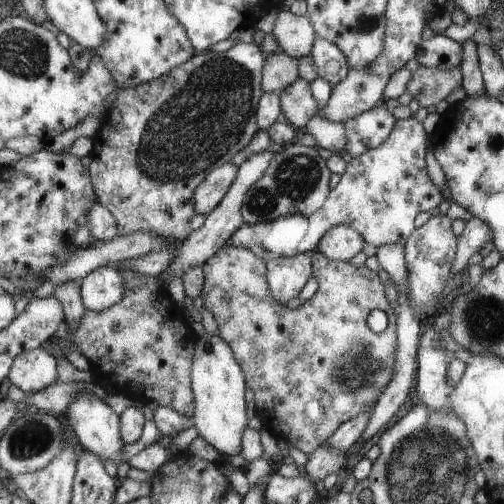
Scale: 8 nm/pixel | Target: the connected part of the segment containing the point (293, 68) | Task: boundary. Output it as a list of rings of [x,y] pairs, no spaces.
[[[280,47],[264,58],[262,92],[279,93],[297,78],[297,59],[287,56]]]

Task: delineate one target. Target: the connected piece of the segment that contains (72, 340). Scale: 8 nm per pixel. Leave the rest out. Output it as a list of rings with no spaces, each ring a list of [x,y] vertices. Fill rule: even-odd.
[[[115,266],[114,269],[123,278],[121,300],[100,312],[85,309],[79,324],[73,328],[62,321],[57,326],[56,333],[43,344],[47,348],[51,341],[56,341],[62,348],[75,344],[75,348],[81,350],[87,358],[92,374],[104,379],[106,384],[111,384],[117,393],[150,406],[171,408],[187,418],[193,416],[195,400],[192,396],[191,369],[195,353],[195,327],[188,321],[182,307],[171,300],[165,300],[169,298],[167,290],[159,286],[157,277],[144,276],[135,270],[125,270],[121,266]]]

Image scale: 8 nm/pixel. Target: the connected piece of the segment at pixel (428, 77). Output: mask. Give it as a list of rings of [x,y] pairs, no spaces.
[[[419,65],[417,70],[411,72],[405,91],[419,103],[419,107],[433,110],[437,103],[462,84],[463,76],[458,67],[442,71]]]

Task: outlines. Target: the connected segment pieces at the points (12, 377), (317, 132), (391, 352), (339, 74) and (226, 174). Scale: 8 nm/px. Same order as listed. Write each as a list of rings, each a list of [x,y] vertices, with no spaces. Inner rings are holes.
[[[40,345],[15,358],[6,380],[25,394],[34,394],[55,383],[55,364],[55,358],[49,356]]]
[[[315,112],[309,120],[301,137],[313,144],[317,148],[327,149],[332,154],[339,155],[340,151],[345,147],[345,130],[339,122],[329,122],[325,120],[325,116],[321,118],[321,114]]]
[[[225,244],[211,258],[207,258],[202,265],[204,275],[202,285],[203,309],[208,310],[213,315],[213,320],[217,325],[217,330],[219,330],[219,336],[229,344],[229,348],[233,352],[233,358],[236,359],[236,362],[240,364],[243,370],[244,383],[247,384],[247,387],[254,394],[256,416],[260,419],[262,427],[269,428],[270,432],[278,439],[290,443],[291,446],[308,456],[313,453],[313,450],[318,449],[325,441],[332,437],[336,433],[336,430],[341,425],[344,425],[346,421],[357,417],[357,414],[361,412],[365,412],[365,410],[369,409],[369,406],[376,405],[376,402],[380,399],[380,395],[388,387],[388,383],[392,381],[396,363],[396,350],[398,348],[398,340],[396,339],[396,314],[385,298],[385,286],[381,283],[378,275],[367,270],[364,265],[354,268],[347,261],[333,261],[332,259],[325,258],[323,254],[320,254],[316,250],[313,250],[311,253],[313,254],[313,277],[315,277],[318,284],[317,292],[309,300],[304,300],[303,304],[297,306],[294,310],[289,310],[287,306],[277,303],[271,297],[271,292],[267,284],[267,264],[253,255],[253,252],[249,248]],[[375,308],[383,311],[388,321],[387,328],[378,334],[374,334],[366,326],[367,315]]]
[[[316,37],[309,56],[313,59],[317,76],[331,88],[339,85],[348,75],[349,64],[344,52],[323,38]]]
[[[225,162],[225,165],[217,166],[217,169],[208,172],[194,194],[196,214],[207,217],[207,214],[216,209],[236,180],[237,169],[231,162]]]

